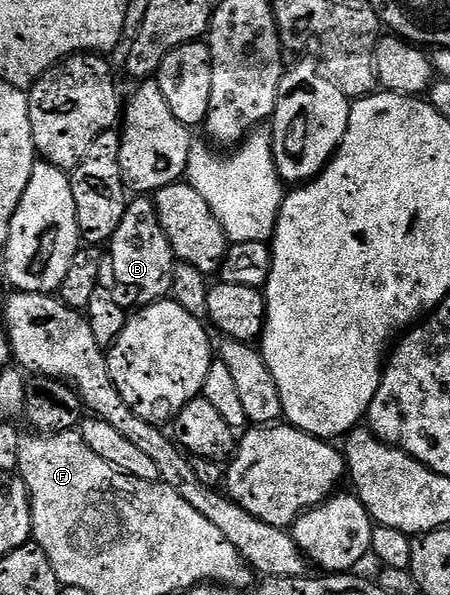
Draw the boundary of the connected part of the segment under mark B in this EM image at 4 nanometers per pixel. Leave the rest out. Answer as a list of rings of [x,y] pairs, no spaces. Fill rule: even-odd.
[[[146,194],[135,195],[126,205],[126,213],[124,218],[120,218],[120,227],[117,228],[116,234],[112,234],[110,243],[105,245],[100,278],[96,290],[92,290],[92,298],[88,305],[92,335],[102,349],[109,350],[115,344],[133,313],[170,296],[175,263],[174,251],[160,226],[153,199]]]

